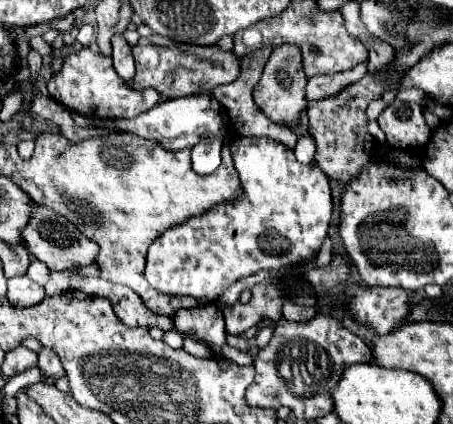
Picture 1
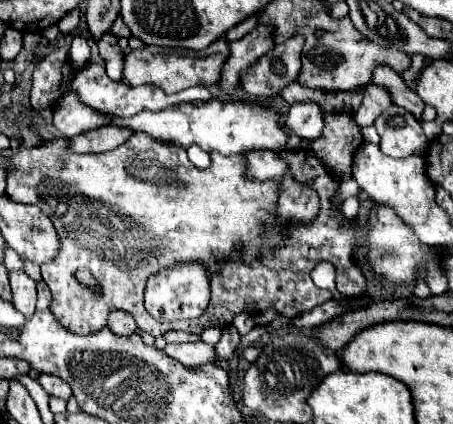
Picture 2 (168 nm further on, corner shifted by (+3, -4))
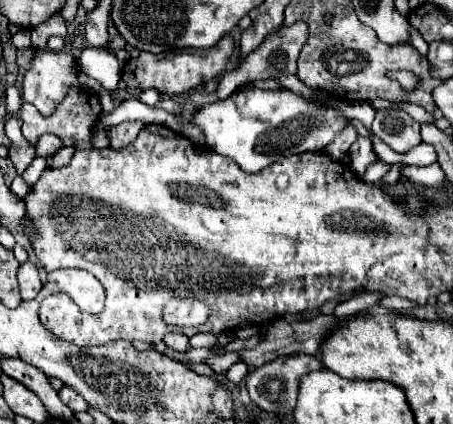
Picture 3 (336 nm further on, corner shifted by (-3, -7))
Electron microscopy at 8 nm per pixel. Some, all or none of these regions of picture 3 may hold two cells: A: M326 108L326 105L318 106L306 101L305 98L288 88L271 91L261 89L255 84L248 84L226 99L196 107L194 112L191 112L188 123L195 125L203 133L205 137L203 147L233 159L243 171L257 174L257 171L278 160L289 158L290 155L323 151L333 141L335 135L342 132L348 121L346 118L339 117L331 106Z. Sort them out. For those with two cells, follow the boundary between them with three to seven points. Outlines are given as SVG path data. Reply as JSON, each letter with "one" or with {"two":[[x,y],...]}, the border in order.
{"A":"one"}

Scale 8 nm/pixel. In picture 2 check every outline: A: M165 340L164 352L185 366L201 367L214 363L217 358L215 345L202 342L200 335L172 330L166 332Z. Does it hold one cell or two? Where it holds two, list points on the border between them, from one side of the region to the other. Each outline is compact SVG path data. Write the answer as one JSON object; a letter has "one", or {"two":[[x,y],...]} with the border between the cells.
{"A":{"two":[[201,341],[184,342],[167,344]]}}

